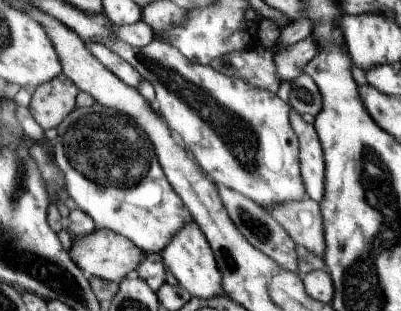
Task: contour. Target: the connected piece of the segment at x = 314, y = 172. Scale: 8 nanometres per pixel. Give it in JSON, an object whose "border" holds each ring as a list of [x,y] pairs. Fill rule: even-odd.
{"border":[[[292,109],[289,112],[289,125],[298,141],[299,173],[303,180],[303,187],[308,199],[321,202],[323,198],[323,150],[319,144],[312,124],[307,124],[301,115]]]}

